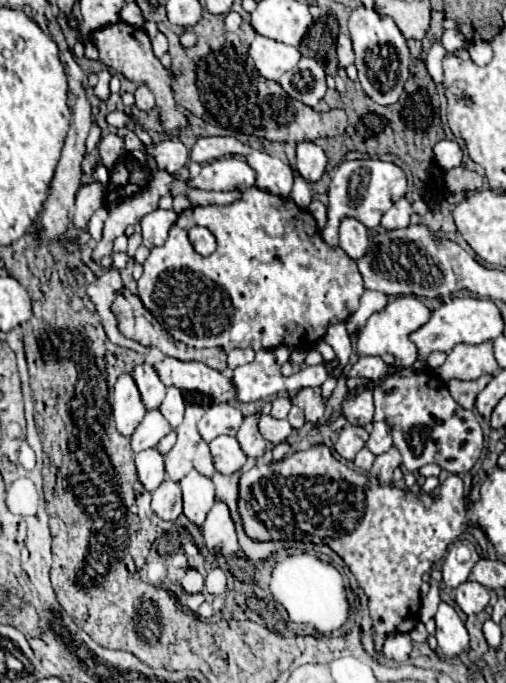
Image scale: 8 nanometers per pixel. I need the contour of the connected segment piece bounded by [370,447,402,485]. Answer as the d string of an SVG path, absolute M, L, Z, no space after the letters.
M396 447L388 449L386 453L378 455L372 469L370 469L370 475L374 475L382 485L388 485L392 481L392 471L402 463L402 457L398 453Z

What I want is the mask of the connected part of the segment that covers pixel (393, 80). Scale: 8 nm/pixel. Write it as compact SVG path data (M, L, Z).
M358 7L352 11L348 27L354 43L354 53L356 53L358 79L364 93L378 105L394 105L394 101L398 101L398 97L402 95L404 83L410 75L408 71L410 53L406 47L406 39L402 37L400 29L390 17L380 17L376 11L364 9L364 7Z

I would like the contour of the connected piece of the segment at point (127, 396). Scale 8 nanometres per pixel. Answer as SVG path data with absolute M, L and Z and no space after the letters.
M130 373L120 375L114 385L112 413L114 413L116 429L124 437L130 437L134 433L134 429L140 425L142 417L146 415L146 407L142 405L140 393L138 393Z

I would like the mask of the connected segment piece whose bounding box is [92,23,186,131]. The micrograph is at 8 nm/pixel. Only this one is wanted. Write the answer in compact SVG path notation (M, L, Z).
M114 23L114 25L106 25L106 27L98 29L98 31L94 31L92 41L100 51L100 61L104 65L108 65L110 69L124 75L130 81L144 83L144 85L150 87L150 91L156 95L156 105L162 109L162 125L164 125L164 129L172 131L172 129L186 127L186 117L182 115L182 111L178 109L178 105L176 105L176 101L172 97L170 69L164 69L162 63L154 57L152 47L150 47L150 39L148 39L144 29L138 29L138 27L132 27L132 25L126 25L126 23Z

